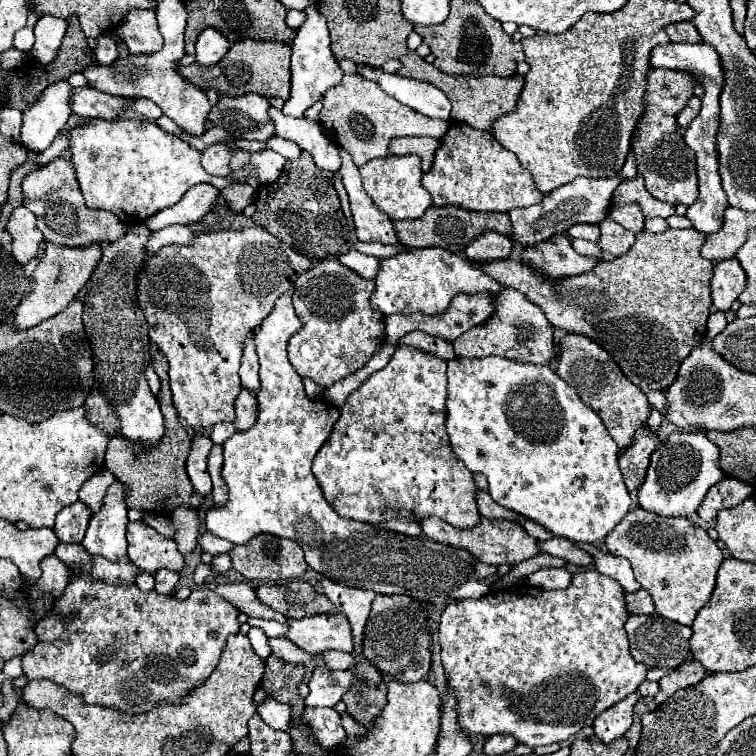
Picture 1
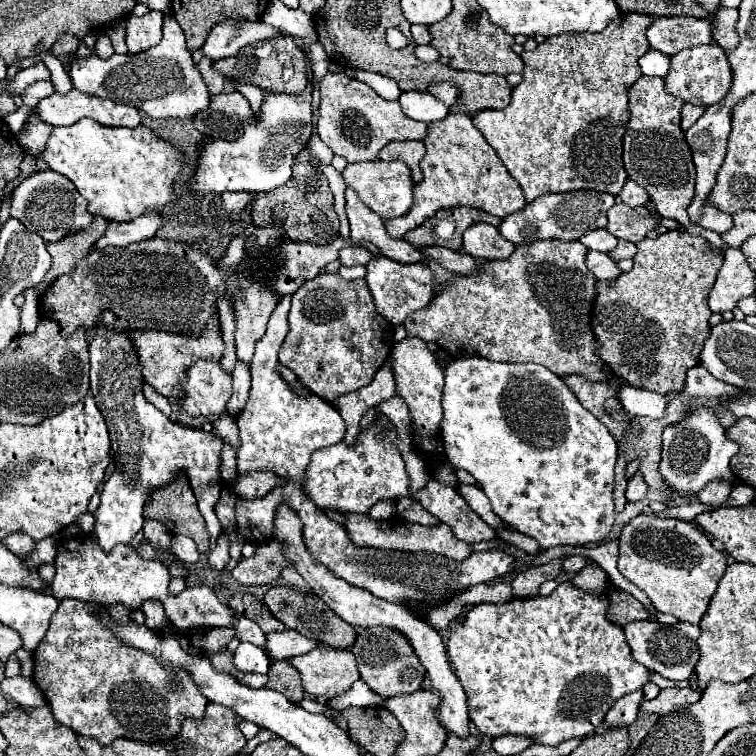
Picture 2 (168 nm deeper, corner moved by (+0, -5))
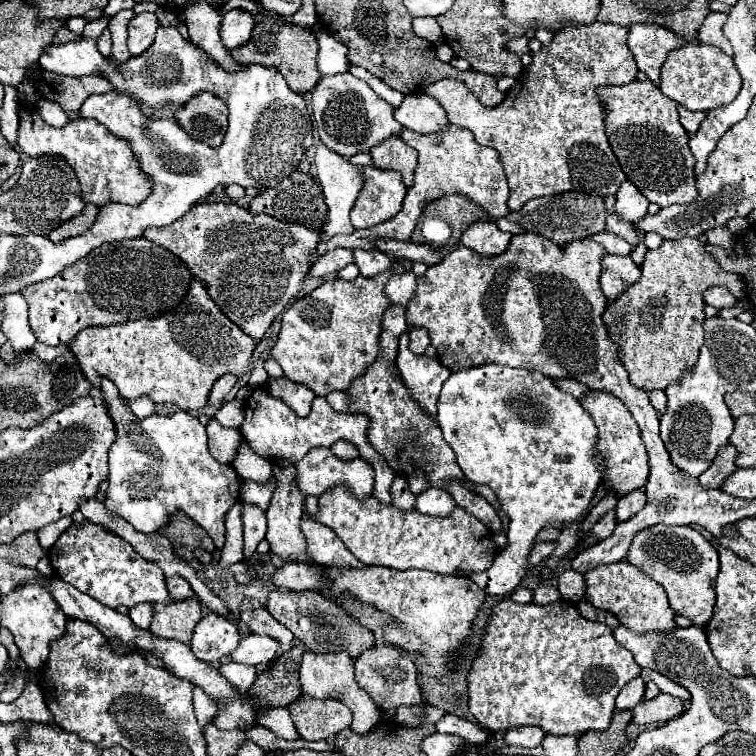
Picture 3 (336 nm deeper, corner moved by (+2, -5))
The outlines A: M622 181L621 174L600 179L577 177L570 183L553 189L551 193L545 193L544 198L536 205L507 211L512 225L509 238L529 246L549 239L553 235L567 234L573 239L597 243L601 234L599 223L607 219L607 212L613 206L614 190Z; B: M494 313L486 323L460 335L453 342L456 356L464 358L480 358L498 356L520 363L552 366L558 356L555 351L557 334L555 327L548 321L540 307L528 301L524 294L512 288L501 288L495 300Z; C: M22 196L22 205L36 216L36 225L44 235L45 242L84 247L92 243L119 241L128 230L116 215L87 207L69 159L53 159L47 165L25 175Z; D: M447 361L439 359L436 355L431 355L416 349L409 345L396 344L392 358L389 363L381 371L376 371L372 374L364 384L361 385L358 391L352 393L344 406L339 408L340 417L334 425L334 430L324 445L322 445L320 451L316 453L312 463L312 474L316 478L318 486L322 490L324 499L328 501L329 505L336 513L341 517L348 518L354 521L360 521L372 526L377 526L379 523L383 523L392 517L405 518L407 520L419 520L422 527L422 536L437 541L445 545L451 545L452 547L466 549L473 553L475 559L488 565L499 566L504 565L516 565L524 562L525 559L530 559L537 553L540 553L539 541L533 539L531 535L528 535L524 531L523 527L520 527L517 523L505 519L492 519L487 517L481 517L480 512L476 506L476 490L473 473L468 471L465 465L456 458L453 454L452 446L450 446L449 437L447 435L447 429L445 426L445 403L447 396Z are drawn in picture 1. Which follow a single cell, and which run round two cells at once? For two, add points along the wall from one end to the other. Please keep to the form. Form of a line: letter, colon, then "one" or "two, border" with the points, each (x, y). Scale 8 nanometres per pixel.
A: two, border (598, 224), (574, 224), (567, 233)
B: one
C: one
D: two, border (481, 517), (478, 524), (467, 529), (457, 529), (435, 516), (426, 516), (419, 520)

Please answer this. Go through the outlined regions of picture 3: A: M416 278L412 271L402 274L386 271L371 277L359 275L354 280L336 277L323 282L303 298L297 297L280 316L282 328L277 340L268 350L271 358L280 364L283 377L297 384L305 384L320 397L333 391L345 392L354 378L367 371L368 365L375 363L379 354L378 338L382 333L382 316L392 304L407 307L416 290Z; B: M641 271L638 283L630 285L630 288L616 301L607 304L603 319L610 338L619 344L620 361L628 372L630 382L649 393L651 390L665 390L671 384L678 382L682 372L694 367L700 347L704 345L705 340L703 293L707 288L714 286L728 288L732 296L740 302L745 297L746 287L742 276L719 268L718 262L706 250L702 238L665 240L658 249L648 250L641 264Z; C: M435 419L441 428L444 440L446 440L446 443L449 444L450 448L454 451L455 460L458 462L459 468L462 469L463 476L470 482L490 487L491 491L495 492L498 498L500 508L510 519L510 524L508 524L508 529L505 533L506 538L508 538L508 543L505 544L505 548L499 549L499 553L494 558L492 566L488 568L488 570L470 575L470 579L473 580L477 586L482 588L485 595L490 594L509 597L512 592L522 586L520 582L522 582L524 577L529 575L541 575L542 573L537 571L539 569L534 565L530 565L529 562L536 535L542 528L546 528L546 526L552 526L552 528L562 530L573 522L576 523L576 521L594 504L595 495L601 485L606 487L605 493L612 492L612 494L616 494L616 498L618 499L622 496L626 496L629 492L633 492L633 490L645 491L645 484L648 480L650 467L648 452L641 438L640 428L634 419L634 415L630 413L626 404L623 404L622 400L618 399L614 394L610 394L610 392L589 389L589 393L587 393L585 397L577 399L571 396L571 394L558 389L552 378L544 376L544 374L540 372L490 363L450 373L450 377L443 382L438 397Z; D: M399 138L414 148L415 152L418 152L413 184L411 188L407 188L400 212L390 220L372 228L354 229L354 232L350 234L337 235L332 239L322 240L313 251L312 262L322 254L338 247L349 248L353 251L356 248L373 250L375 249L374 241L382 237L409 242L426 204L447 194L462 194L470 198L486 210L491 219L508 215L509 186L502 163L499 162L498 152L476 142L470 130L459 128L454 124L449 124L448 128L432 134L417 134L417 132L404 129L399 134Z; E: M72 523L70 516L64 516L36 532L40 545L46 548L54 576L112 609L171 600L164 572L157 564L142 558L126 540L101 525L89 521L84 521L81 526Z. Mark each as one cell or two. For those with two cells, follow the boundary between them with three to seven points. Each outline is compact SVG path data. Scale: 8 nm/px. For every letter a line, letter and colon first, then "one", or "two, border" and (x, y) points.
A: two, border (394, 273), (384, 284), (385, 295), (391, 304)
B: one
C: two, border (579, 399), (581, 407), (591, 417), (597, 432), (596, 448), (602, 462), (601, 484)
D: one
E: two, border (72, 524), (52, 545), (46, 548)

